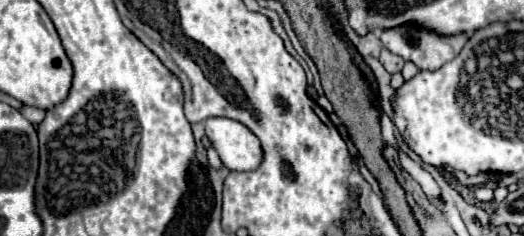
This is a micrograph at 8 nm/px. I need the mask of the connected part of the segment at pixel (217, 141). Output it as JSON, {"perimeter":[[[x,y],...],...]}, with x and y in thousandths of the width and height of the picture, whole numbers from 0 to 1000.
{"perimeter":[[[395,500],[391,568],[437,720],[487,720],[498,695],[502,636],[490,576],[460,517],[437,500]]]}

